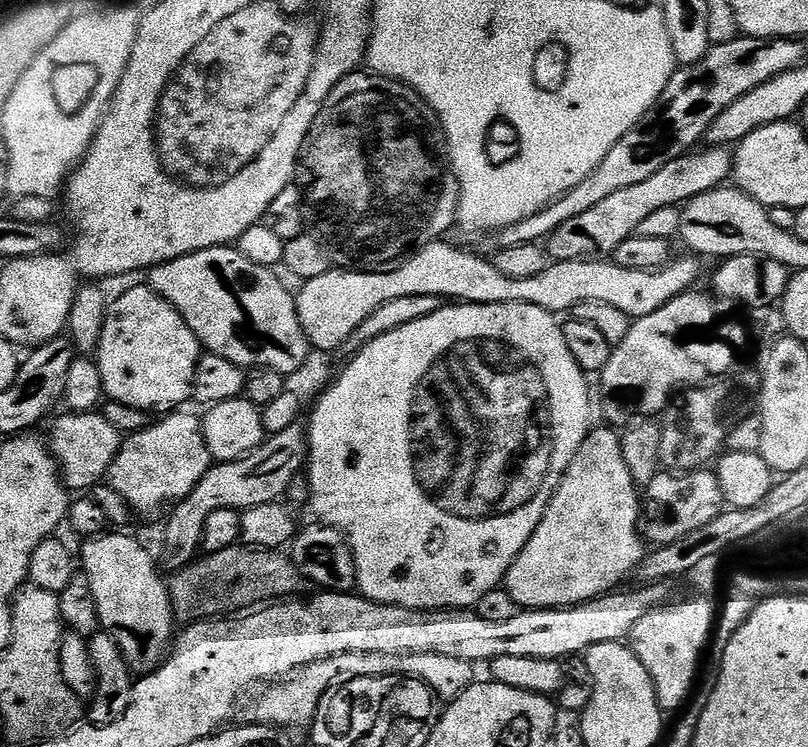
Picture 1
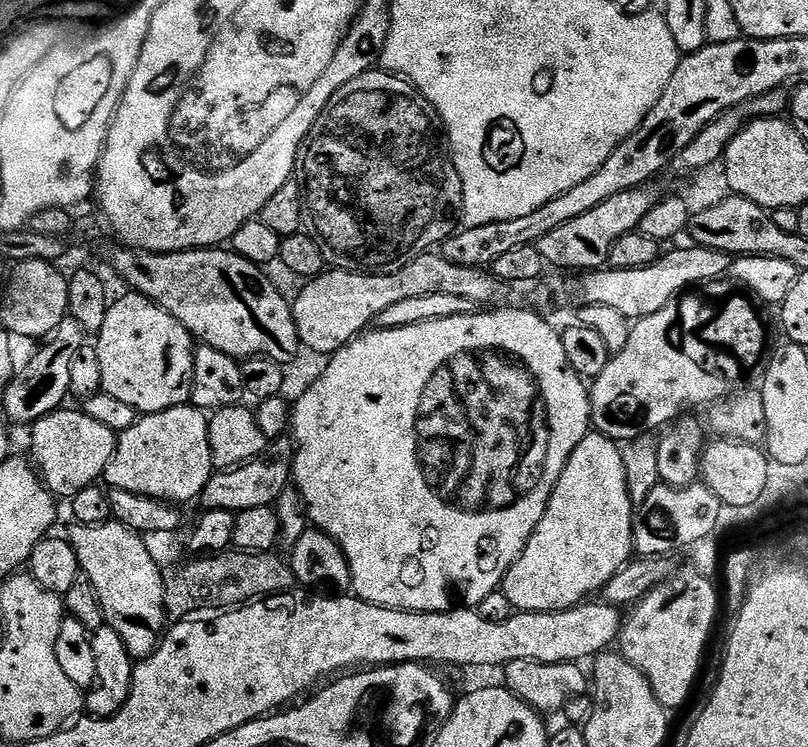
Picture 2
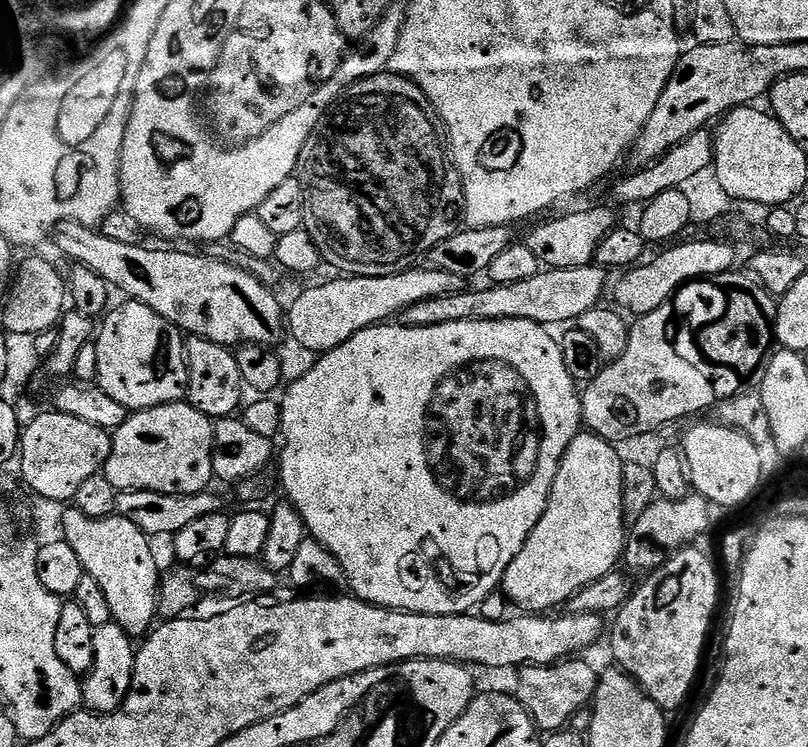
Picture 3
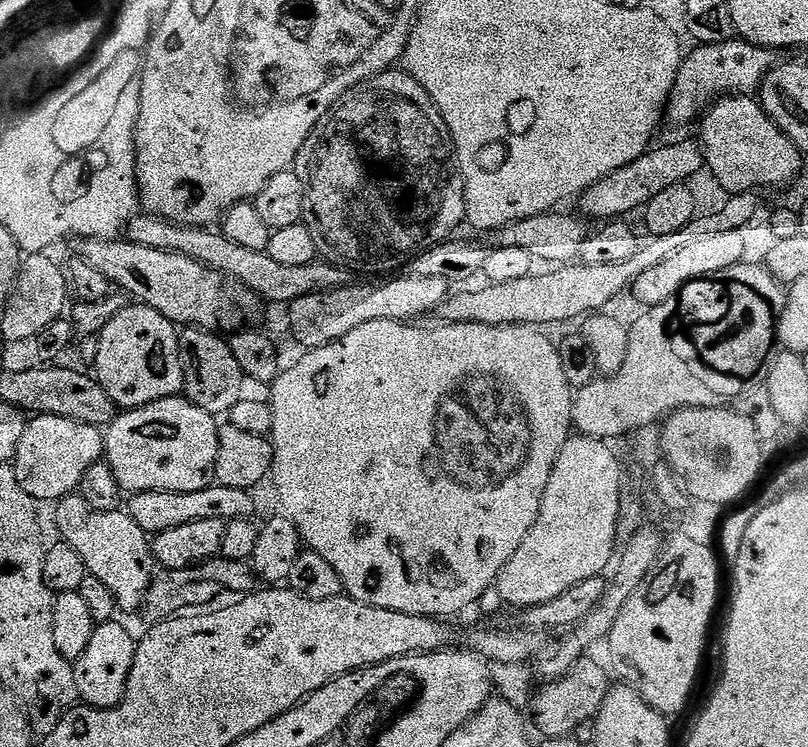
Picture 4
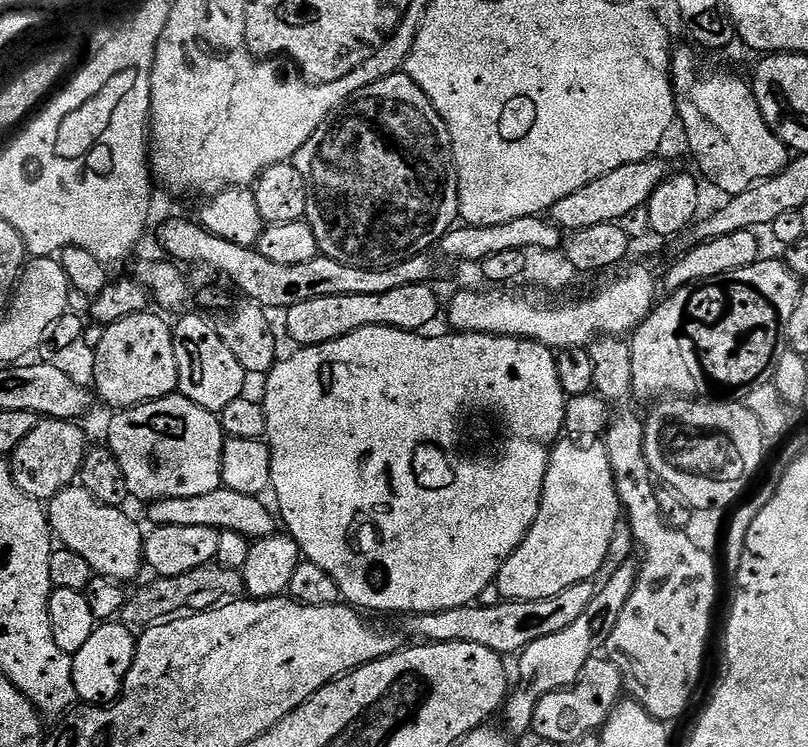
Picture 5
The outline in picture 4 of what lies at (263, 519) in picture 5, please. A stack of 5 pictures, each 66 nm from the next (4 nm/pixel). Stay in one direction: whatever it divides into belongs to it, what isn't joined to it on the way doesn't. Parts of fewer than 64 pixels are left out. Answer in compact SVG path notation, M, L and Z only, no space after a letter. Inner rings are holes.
M218 483L193 492L137 492L127 501L126 511L134 518L134 522L138 522L138 526L142 526L144 532L159 534L174 530L174 526L186 526L186 522L203 522L205 518L218 518L225 522L247 520L256 508L252 496L249 489Z

